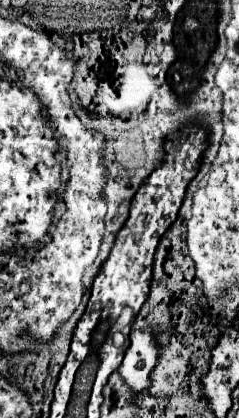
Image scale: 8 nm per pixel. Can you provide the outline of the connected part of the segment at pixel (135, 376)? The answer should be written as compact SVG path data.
M132 330L130 346L120 364L120 376L132 386L134 392L144 392L150 386L150 370L158 360L158 350L152 346L152 330Z

